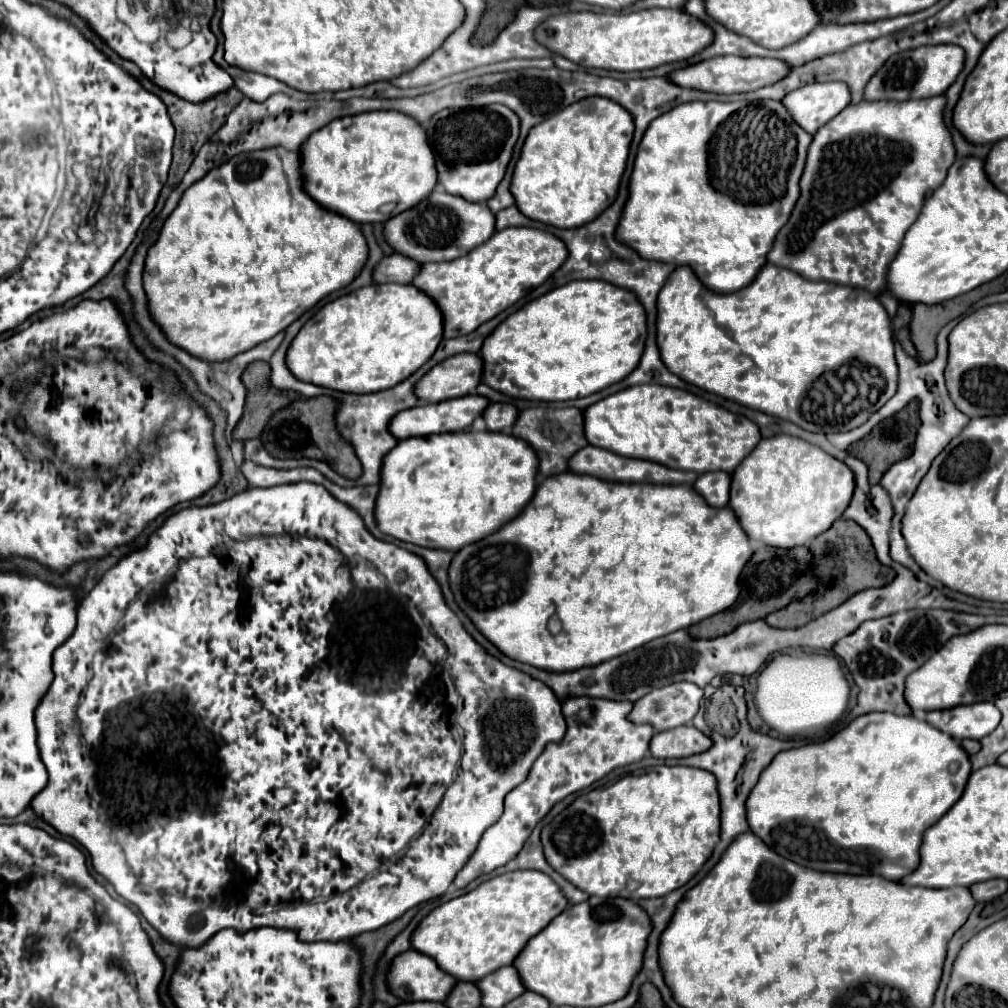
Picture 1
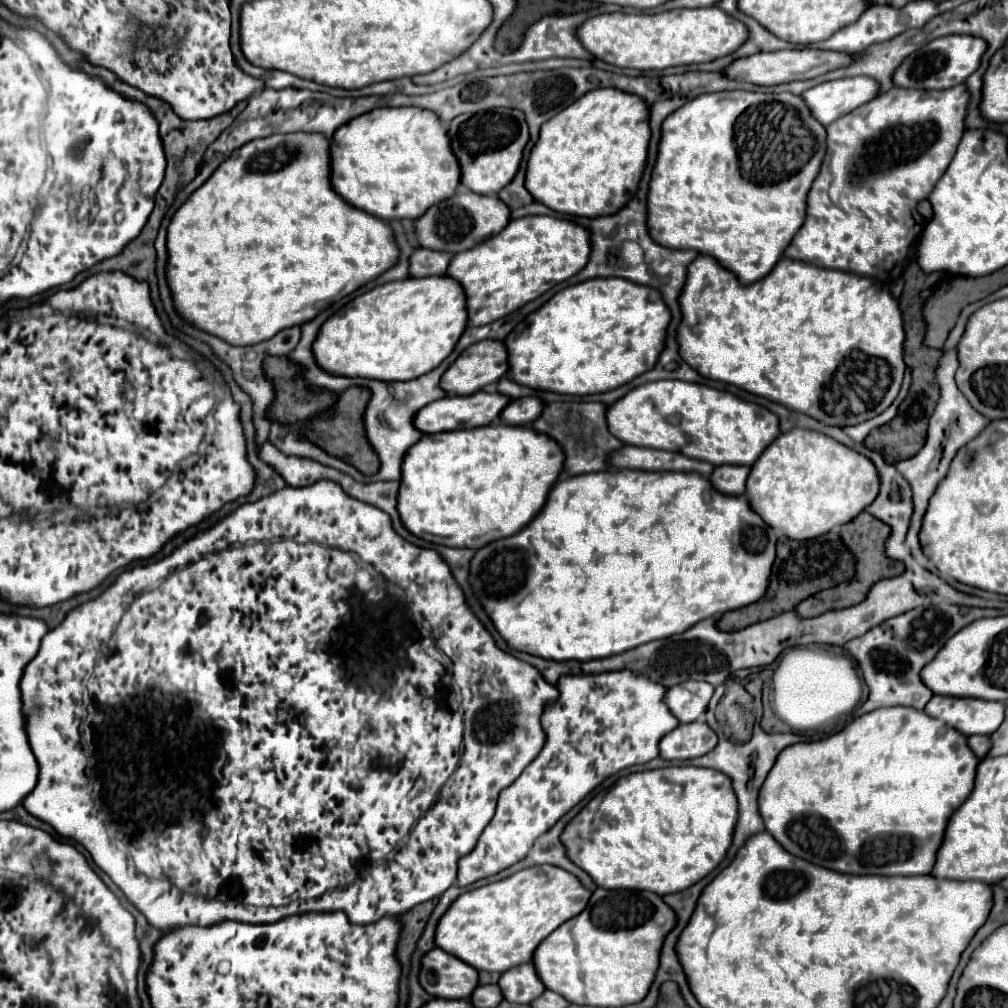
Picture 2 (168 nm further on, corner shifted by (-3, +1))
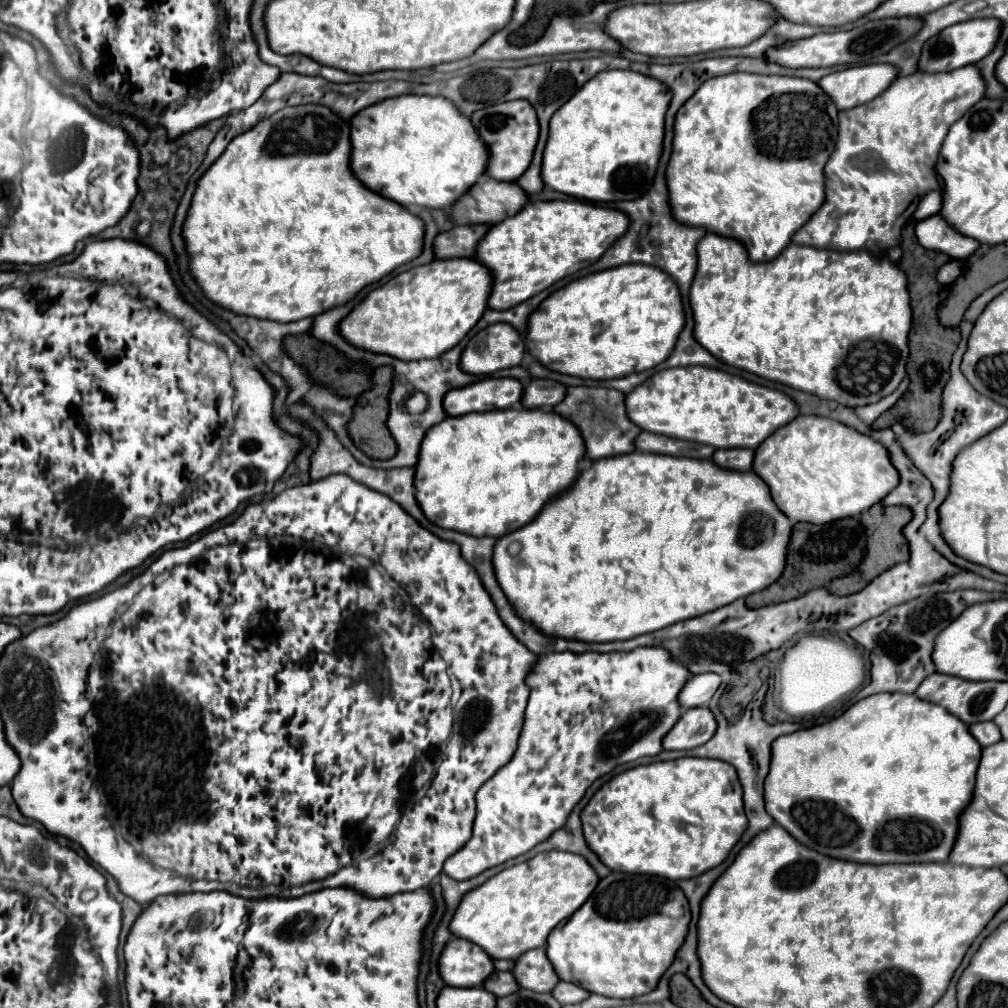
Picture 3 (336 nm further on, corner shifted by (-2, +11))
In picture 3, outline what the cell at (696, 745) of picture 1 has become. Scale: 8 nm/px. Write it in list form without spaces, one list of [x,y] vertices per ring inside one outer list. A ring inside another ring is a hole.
[[[691,708],[663,738],[665,750],[689,750],[705,744],[715,734],[717,722],[709,708]]]

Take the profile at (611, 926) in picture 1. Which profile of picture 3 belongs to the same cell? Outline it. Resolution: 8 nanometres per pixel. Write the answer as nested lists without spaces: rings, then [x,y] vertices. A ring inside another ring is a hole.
[[[611,872],[599,882],[599,886],[577,912],[573,912],[567,920],[559,922],[551,930],[547,936],[545,952],[559,980],[579,984],[587,992],[607,998],[635,998],[651,992],[663,976],[665,968],[669,968],[673,962],[673,952],[677,952],[681,940],[685,938],[689,916],[689,902],[673,880]]]

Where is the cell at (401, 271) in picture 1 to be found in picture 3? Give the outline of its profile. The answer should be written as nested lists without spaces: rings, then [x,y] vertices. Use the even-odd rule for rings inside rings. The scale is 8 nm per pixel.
[[[451,228],[435,236],[433,254],[437,260],[443,258],[469,258],[475,252],[477,242],[487,228]]]

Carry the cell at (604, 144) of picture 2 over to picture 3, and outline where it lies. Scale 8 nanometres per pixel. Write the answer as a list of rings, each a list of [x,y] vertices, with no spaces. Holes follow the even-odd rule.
[[[629,70],[599,72],[549,122],[541,178],[555,192],[587,202],[621,202],[645,194],[653,182],[661,148],[669,88]]]

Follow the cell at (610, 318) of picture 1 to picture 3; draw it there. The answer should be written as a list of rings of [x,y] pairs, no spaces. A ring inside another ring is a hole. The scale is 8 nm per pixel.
[[[625,264],[577,278],[545,298],[527,320],[527,350],[553,372],[611,380],[661,364],[683,324],[681,296],[673,278],[655,266]]]

